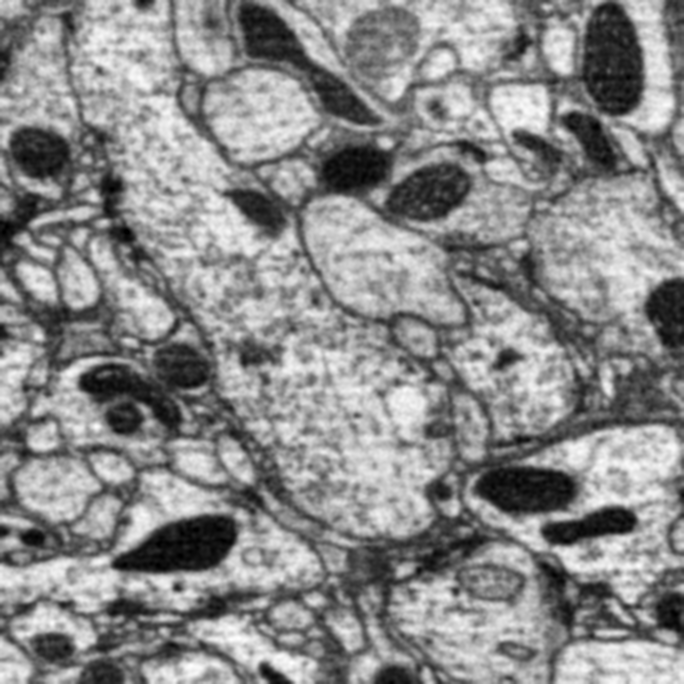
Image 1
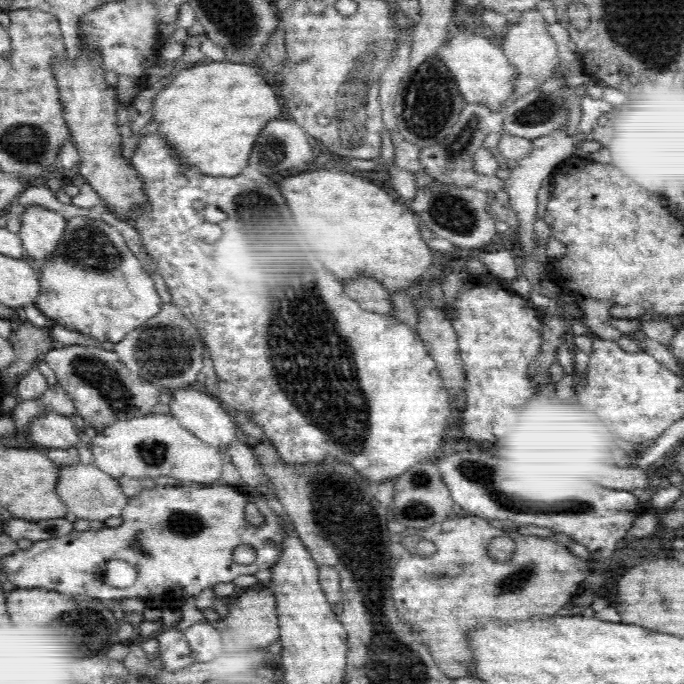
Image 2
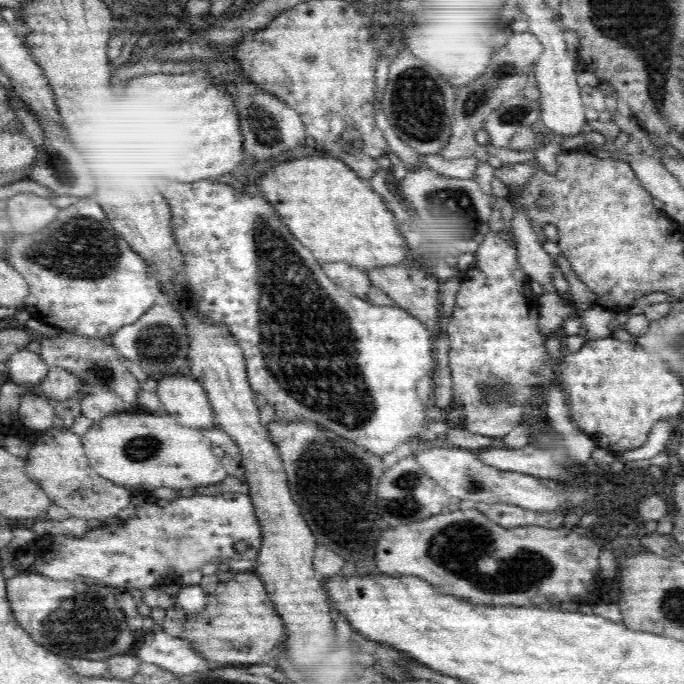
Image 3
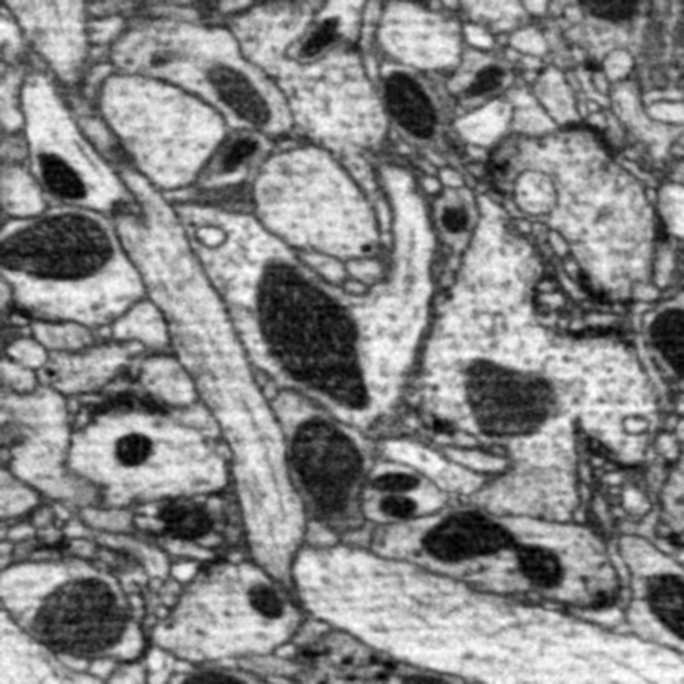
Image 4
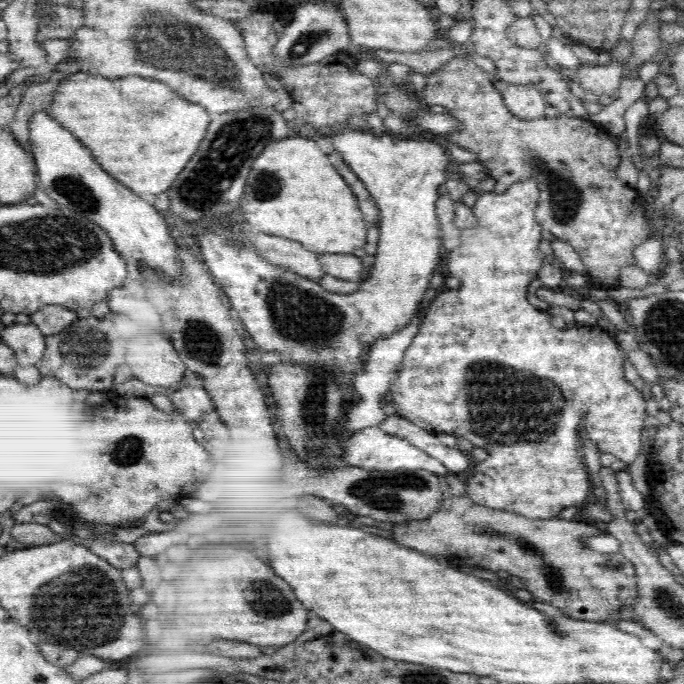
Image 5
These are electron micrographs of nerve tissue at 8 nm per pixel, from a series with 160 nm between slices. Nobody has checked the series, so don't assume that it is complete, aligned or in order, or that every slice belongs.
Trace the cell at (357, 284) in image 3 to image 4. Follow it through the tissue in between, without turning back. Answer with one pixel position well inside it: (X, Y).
(331, 269)

